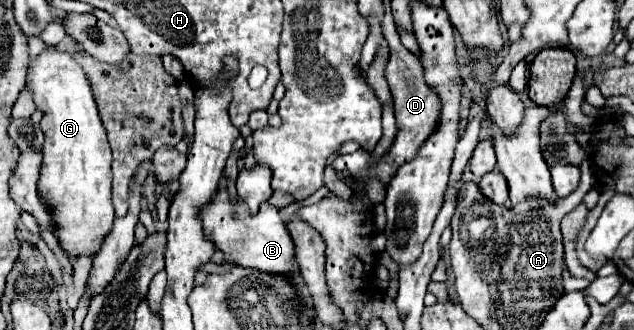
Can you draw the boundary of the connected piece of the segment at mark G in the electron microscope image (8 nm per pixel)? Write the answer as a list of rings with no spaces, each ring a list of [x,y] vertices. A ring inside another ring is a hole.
[[[45,47],[29,65],[29,85],[33,85],[37,109],[43,111],[41,129],[45,143],[41,147],[41,201],[49,213],[53,213],[59,245],[69,259],[81,255],[95,257],[113,229],[115,209],[111,203],[111,149],[93,101],[89,79],[85,79],[83,69],[69,53]]]

